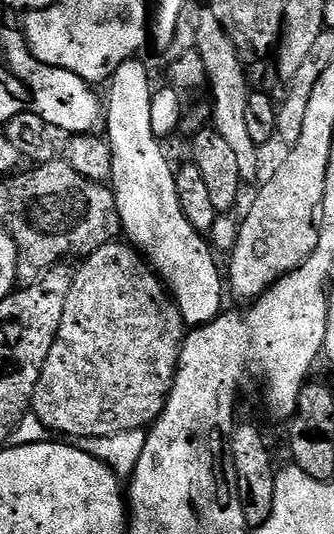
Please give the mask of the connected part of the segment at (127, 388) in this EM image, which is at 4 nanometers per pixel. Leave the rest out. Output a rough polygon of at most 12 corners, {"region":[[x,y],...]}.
{"region":[[130,244],[71,278],[30,412],[67,439],[146,430],[183,316]]}

